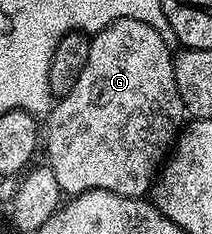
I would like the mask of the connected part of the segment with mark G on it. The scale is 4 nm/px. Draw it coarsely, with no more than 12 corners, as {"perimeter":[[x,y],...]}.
{"perimeter":[[143,20],[90,37],[43,126],[62,195],[145,198],[187,118]]}

